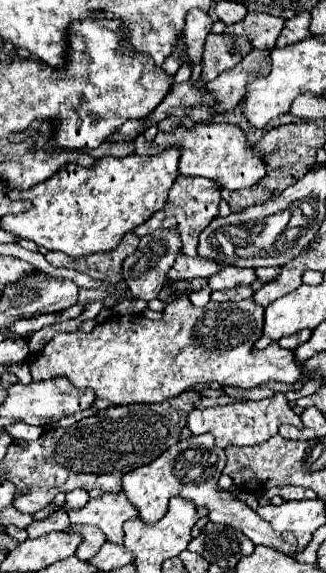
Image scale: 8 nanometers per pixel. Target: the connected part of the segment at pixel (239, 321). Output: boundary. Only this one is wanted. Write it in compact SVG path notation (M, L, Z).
M177 298L173 304L167 304L167 308L163 310L163 318L161 320L149 320L149 318L145 318L141 314L135 314L135 316L115 316L115 318L109 318L107 322L103 322L103 324L97 324L91 332L81 332L81 330L77 330L77 332L57 332L55 338L43 348L43 352L31 360L29 368L31 368L33 380L47 380L47 378L53 378L53 376L65 376L77 388L93 388L97 398L105 398L113 406L123 406L123 404L133 404L133 402L143 402L143 404L163 402L167 398L179 396L181 392L189 390L197 382L205 382L205 384L207 382L219 382L219 384L235 386L235 388L255 388L255 386L259 386L259 384L263 384L267 380L277 380L277 382L287 382L287 384L295 384L299 380L303 382L305 380L305 372L303 372L303 366L295 360L293 350L283 350L277 344L269 344L265 350L255 350L255 340L259 340L261 334L263 334L263 312L265 312L263 306L255 304L255 300L241 300L241 302L213 302L211 300L207 306L199 308L199 306L193 306L189 302L189 298Z

